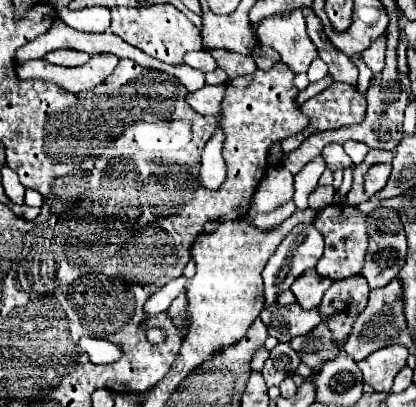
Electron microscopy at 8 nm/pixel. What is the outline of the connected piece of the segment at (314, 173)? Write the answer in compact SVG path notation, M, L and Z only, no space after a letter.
M322 156L307 163L302 170L294 176L293 201L298 209L308 208L309 194L318 186L318 180L326 169Z

